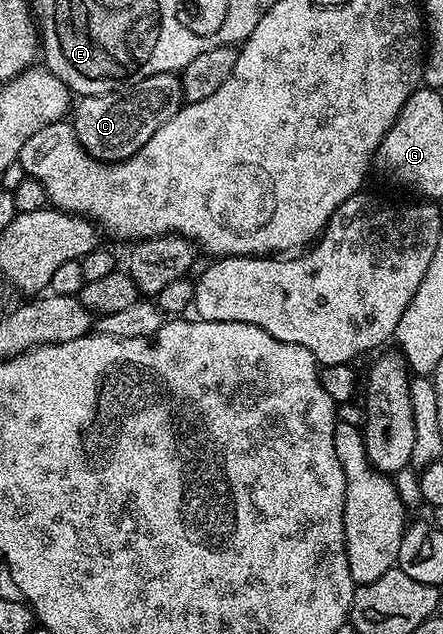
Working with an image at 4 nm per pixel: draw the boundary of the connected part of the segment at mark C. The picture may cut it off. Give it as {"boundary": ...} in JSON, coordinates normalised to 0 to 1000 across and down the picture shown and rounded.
{"boundary":[[[361,115],[264,147],[181,155],[163,167],[160,196],[178,226],[208,248],[226,254],[284,254],[377,194],[377,188],[406,175],[411,164],[406,120]]]}

